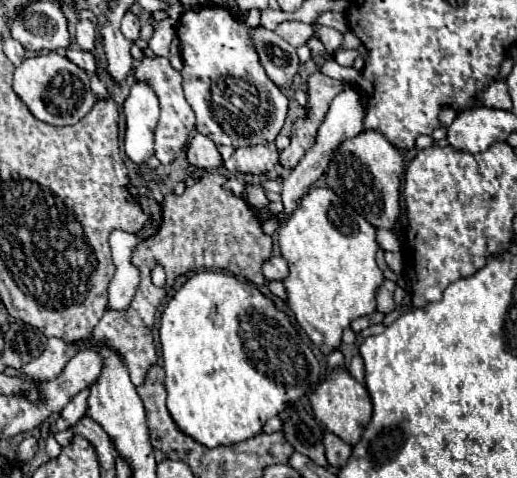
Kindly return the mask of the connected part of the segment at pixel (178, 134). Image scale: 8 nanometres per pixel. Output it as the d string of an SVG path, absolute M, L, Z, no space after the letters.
M143 58L135 68L135 76L137 80L147 80L147 84L155 88L155 94L161 102L161 118L155 128L155 156L159 158L161 164L167 164L167 160L173 160L175 154L183 148L187 134L195 130L195 114L183 98L181 74L175 68L171 68L167 58Z

